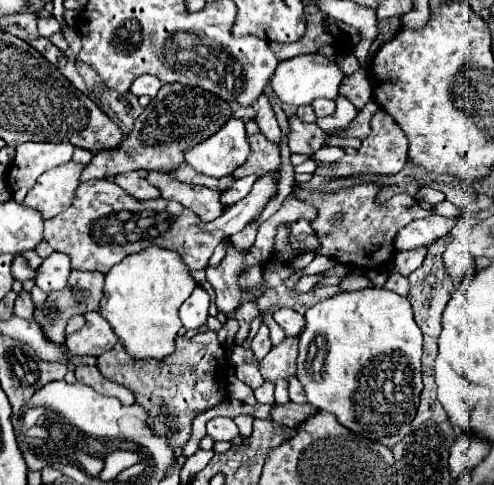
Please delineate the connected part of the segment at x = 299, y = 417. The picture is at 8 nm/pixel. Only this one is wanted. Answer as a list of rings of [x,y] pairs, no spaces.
[[[286,403],[286,405],[276,405],[276,409],[272,411],[272,421],[286,425],[286,427],[298,427],[302,425],[306,419],[310,419],[310,415],[316,415],[320,409],[318,407],[310,407],[308,405],[298,405],[298,403]]]

